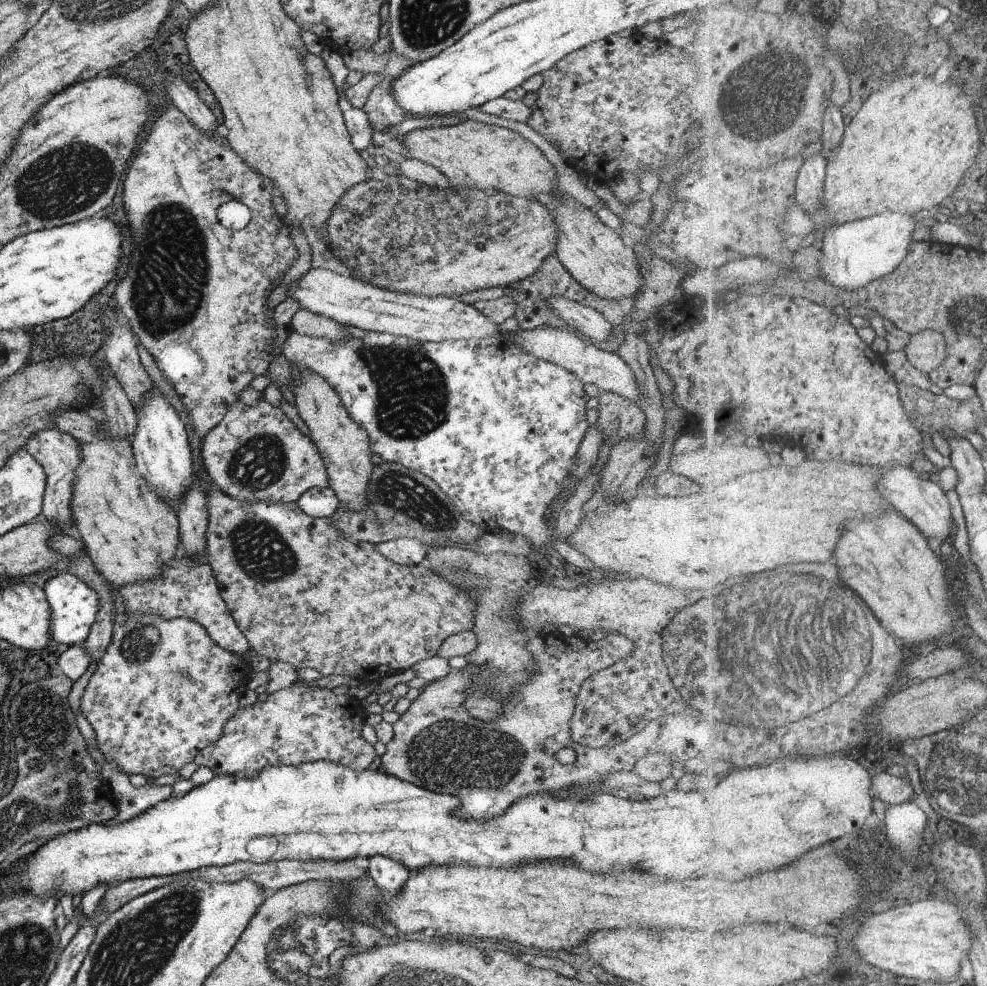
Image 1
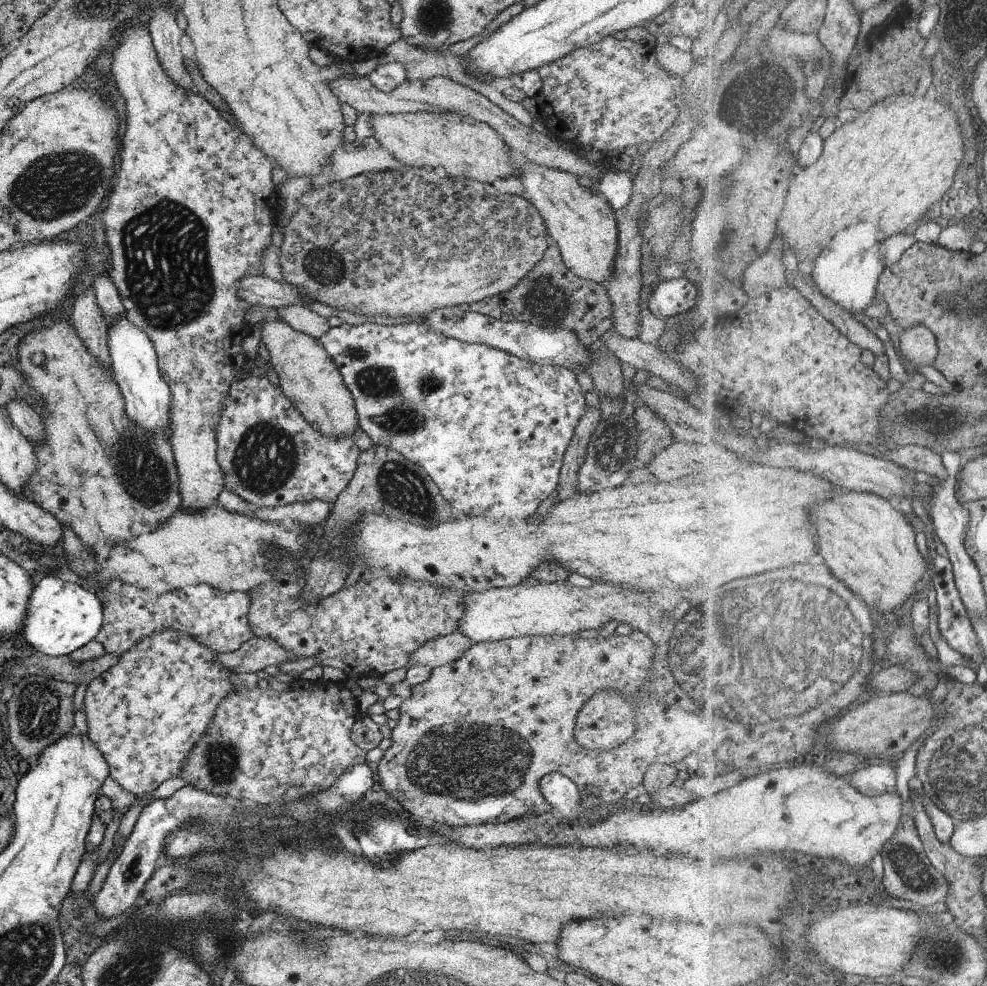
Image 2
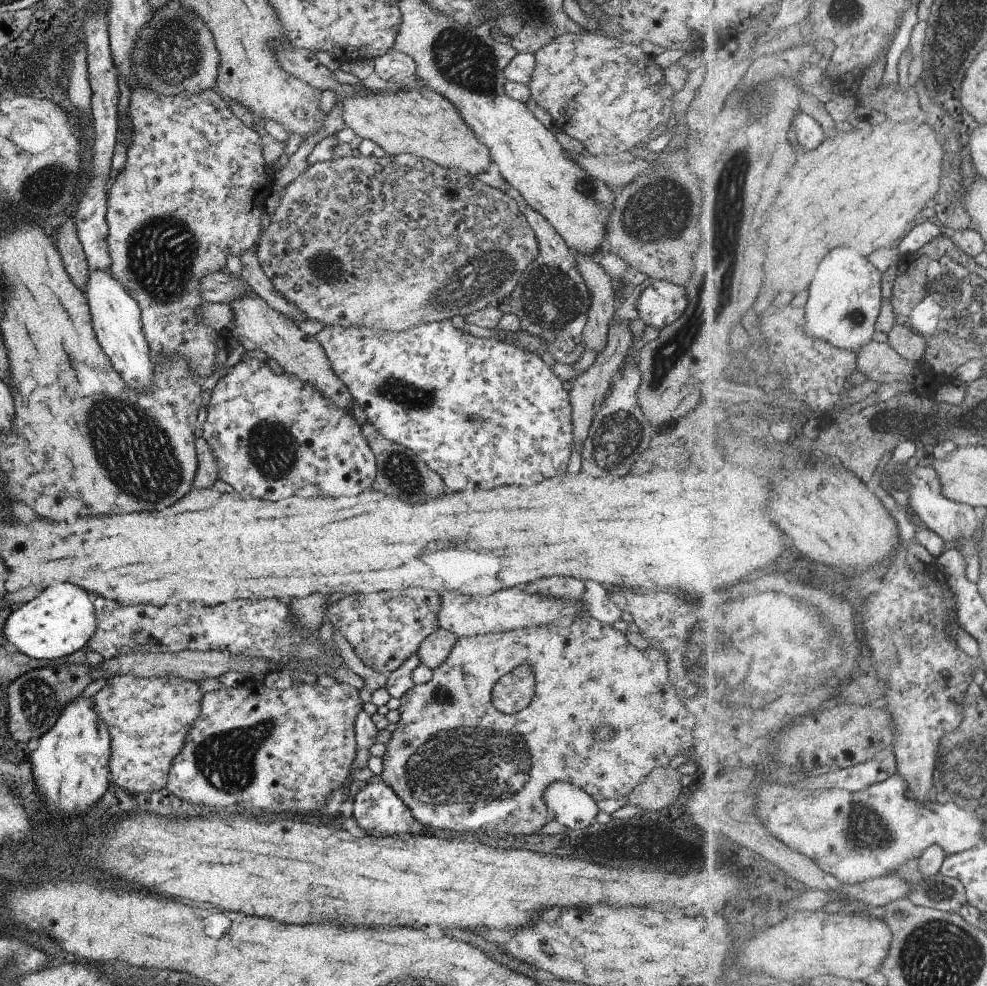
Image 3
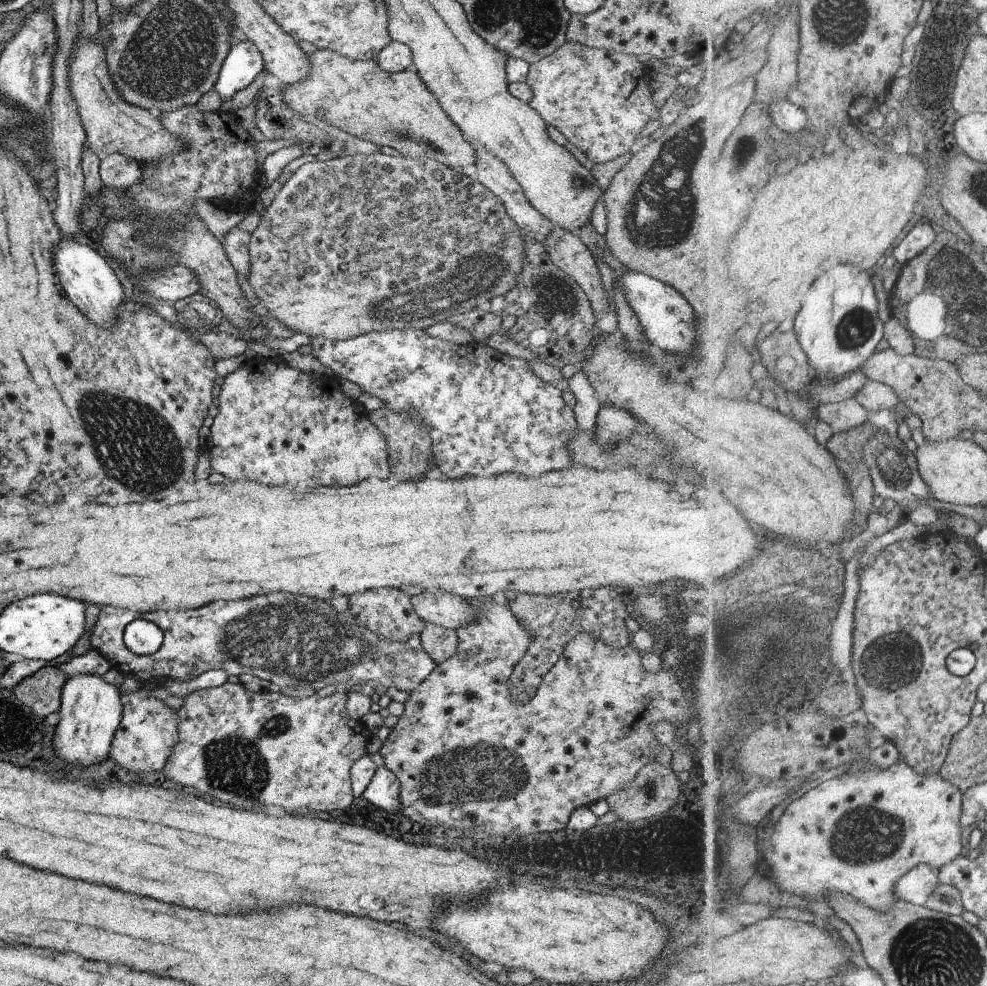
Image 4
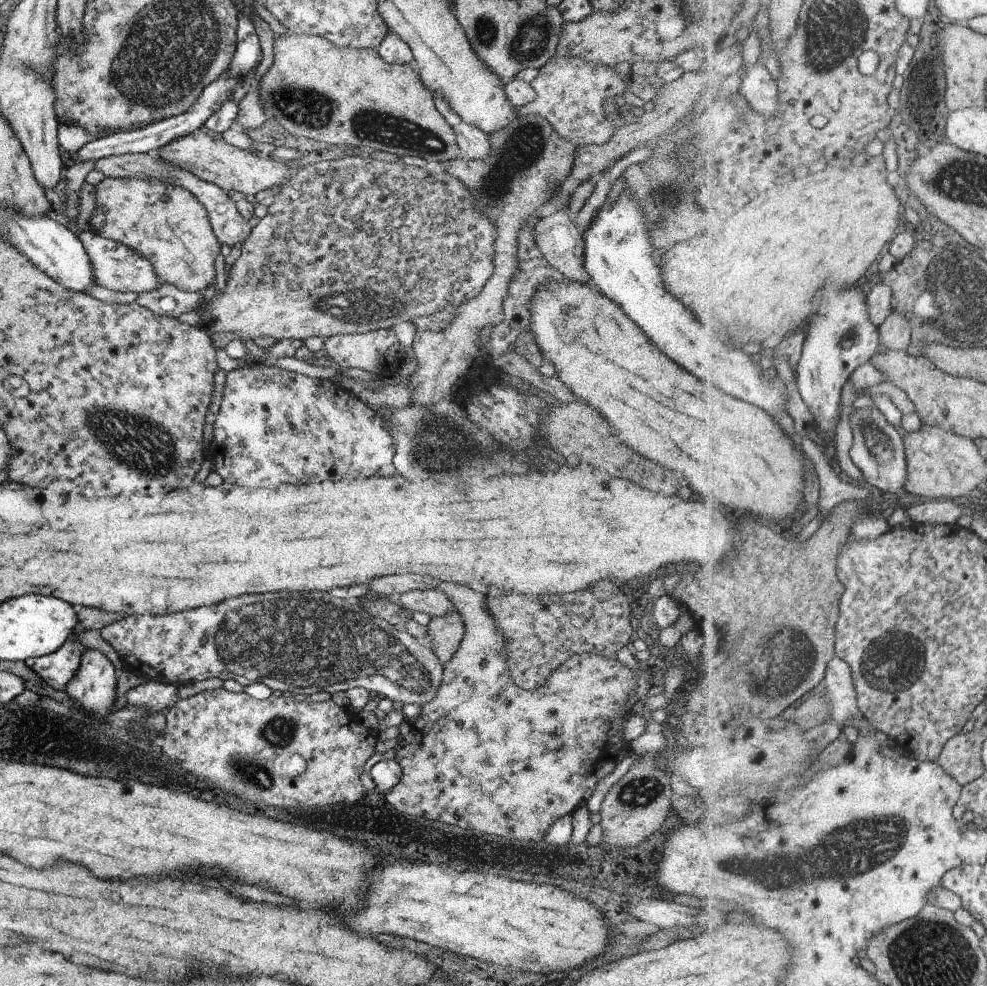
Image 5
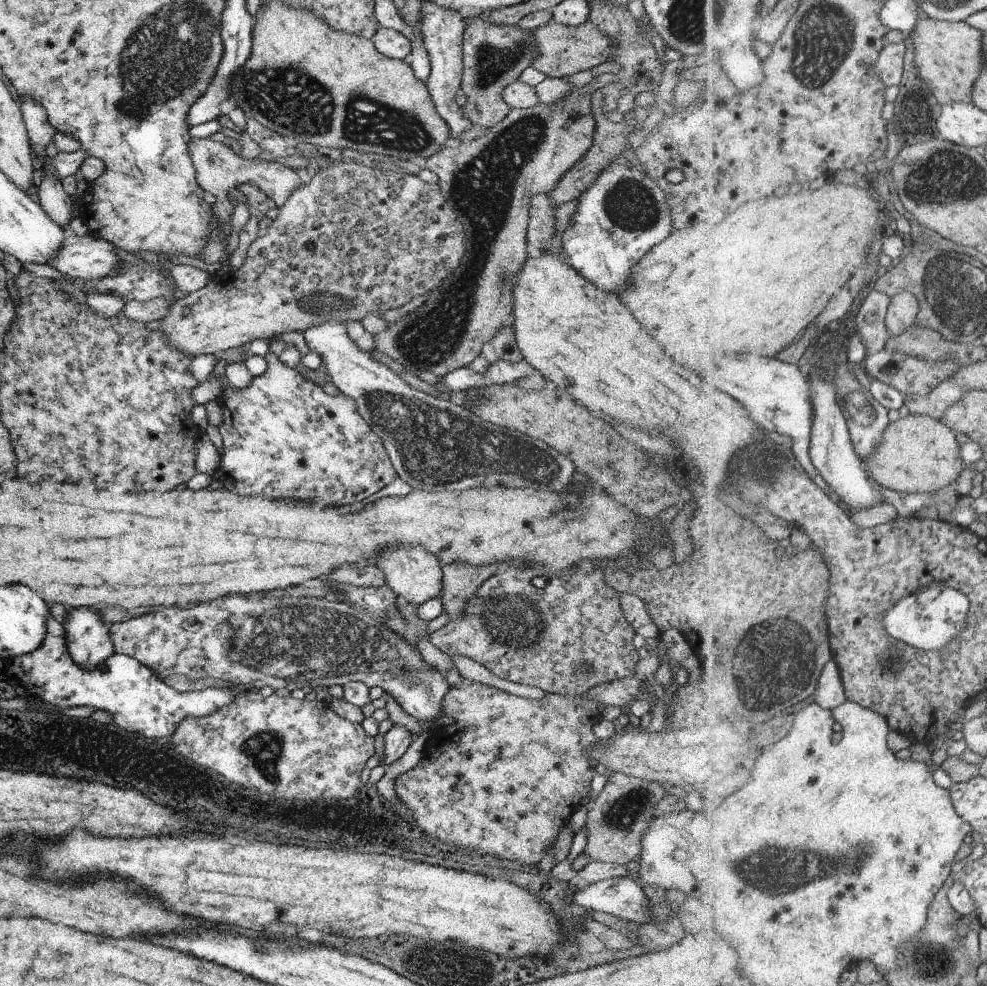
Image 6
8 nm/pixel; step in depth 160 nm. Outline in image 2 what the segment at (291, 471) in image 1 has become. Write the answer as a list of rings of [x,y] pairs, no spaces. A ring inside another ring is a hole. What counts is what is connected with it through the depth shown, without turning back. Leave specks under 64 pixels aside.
[[[261,321],[250,325],[247,336],[242,340],[242,351],[248,358],[242,367],[244,376],[230,384],[226,392],[224,407],[214,427],[216,461],[222,472],[223,489],[230,490],[256,507],[284,507],[291,503],[307,502],[311,499],[319,499],[331,505],[334,498],[337,498],[341,489],[345,488],[353,476],[359,450],[350,437],[334,439],[313,430],[301,413],[285,398],[279,387],[272,386],[265,377],[250,376],[249,371],[258,362],[256,350],[261,344],[261,327]]]

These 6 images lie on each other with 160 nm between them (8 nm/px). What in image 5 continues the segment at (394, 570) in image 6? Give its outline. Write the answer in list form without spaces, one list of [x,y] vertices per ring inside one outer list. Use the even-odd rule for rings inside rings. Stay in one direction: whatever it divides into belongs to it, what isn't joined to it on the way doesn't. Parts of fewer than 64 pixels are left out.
[[[415,590],[403,593],[397,601],[400,605],[412,613],[423,613],[429,618],[446,617],[454,606],[441,592],[434,590]]]

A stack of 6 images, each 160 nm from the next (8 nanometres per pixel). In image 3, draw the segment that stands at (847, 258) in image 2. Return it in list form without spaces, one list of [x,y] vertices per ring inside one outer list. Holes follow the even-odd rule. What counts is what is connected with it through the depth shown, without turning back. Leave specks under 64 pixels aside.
[[[835,247],[817,270],[813,284],[809,286],[811,296],[806,307],[806,326],[803,327],[817,339],[825,339],[837,348],[849,349],[858,352],[865,344],[871,341],[875,334],[876,322],[880,318],[881,286],[883,273],[871,264],[871,260],[861,252],[842,247]]]

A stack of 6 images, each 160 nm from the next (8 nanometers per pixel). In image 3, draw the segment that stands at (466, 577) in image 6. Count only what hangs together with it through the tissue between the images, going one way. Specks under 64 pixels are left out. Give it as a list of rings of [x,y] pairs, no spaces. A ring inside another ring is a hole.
[[[438,627],[419,643],[417,660],[427,668],[434,669],[445,662],[457,639],[452,632]]]

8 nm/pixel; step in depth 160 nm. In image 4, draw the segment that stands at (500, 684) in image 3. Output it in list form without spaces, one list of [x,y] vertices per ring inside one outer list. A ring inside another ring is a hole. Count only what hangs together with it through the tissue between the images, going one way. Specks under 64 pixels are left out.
[[[609,587],[569,591],[559,595],[536,595],[529,593],[507,594],[506,606],[517,622],[532,636],[530,645],[508,676],[510,698],[525,703],[540,685],[542,676],[555,664],[566,642],[579,631],[585,631],[612,647],[624,647],[630,643],[629,631],[623,620],[631,614],[622,592]],[[619,592],[619,596],[617,596]],[[627,608],[627,610],[625,610]]]

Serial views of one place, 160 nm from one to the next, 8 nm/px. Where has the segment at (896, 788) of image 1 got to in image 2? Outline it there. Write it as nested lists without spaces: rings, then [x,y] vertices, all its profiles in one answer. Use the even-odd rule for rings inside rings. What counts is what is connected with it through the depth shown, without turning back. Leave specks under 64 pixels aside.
[[[879,764],[869,765],[853,774],[846,774],[845,777],[849,784],[859,789],[867,796],[876,797],[889,793],[897,793],[897,776],[895,767]]]

